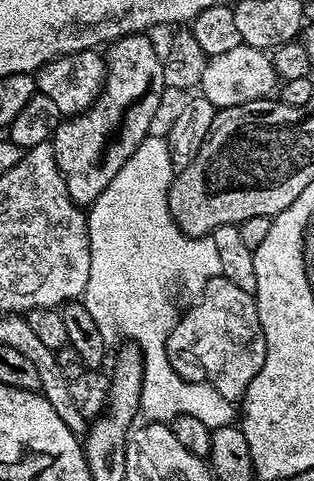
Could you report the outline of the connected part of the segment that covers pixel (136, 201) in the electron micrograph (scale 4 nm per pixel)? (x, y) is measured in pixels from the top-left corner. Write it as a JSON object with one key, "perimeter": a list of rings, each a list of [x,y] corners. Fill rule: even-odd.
{"perimeter":[[[150,134],[130,154],[126,166],[114,174],[110,186],[87,211],[88,241],[90,242],[90,278],[84,291],[82,302],[90,310],[90,318],[98,322],[98,330],[109,346],[116,346],[119,340],[133,336],[144,358],[144,382],[141,387],[139,411],[152,422],[171,422],[177,418],[187,418],[204,423],[208,428],[221,428],[233,423],[233,401],[222,398],[218,390],[208,384],[191,384],[183,380],[173,368],[162,366],[162,346],[168,340],[172,327],[176,325],[178,311],[172,305],[172,287],[179,280],[207,281],[221,275],[218,250],[210,238],[187,236],[174,222],[168,205],[168,192],[172,189],[174,169],[167,139],[163,135]]]}

